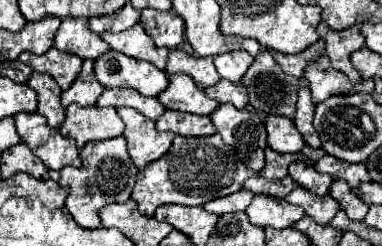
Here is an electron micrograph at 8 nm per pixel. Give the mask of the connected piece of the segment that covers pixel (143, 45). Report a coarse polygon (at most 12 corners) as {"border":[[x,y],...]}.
{"border":[[141,23],[101,39],[115,51],[145,59],[161,71],[169,49],[155,47]]}

